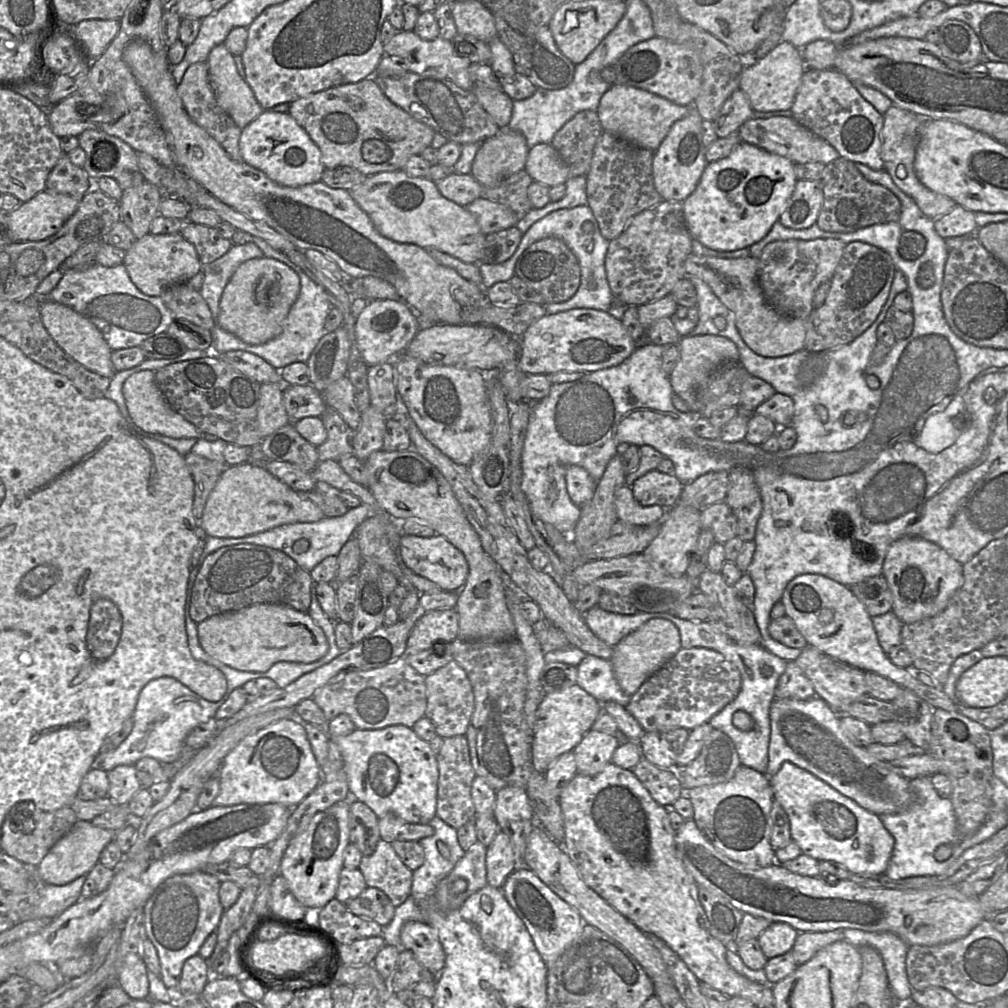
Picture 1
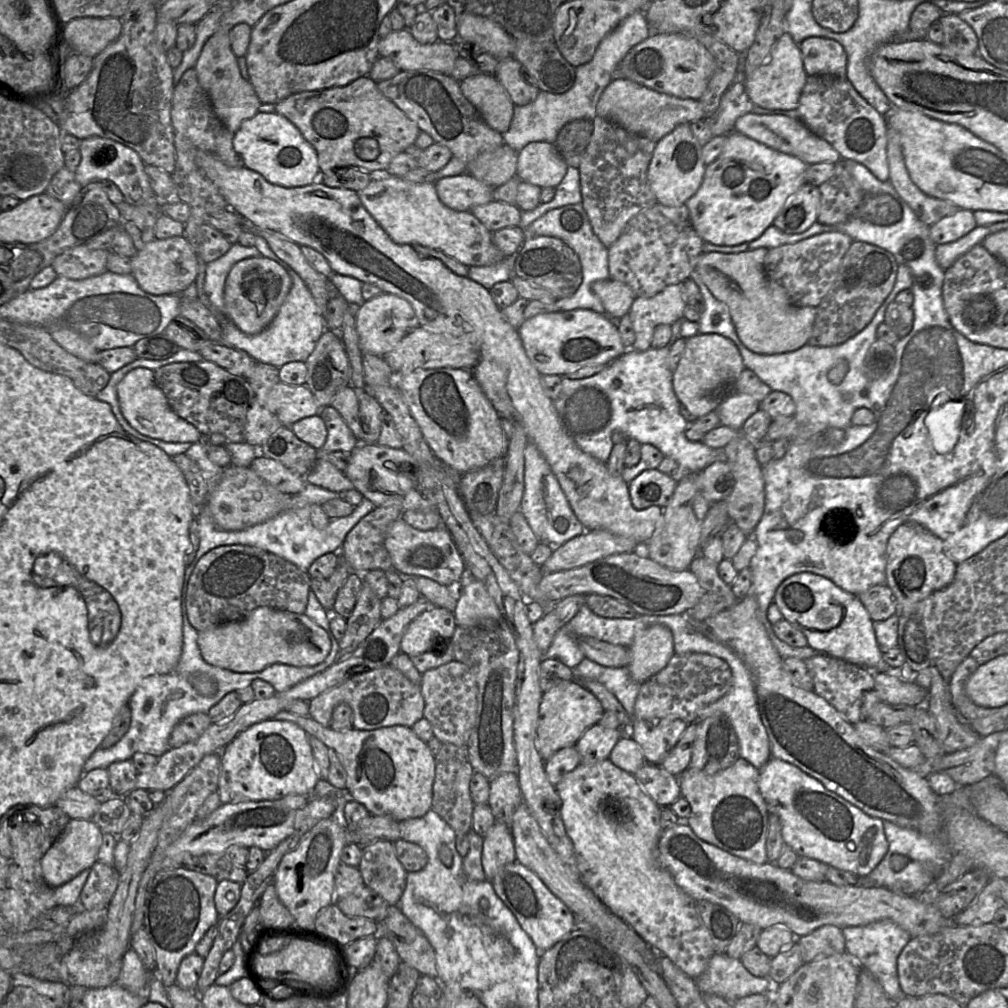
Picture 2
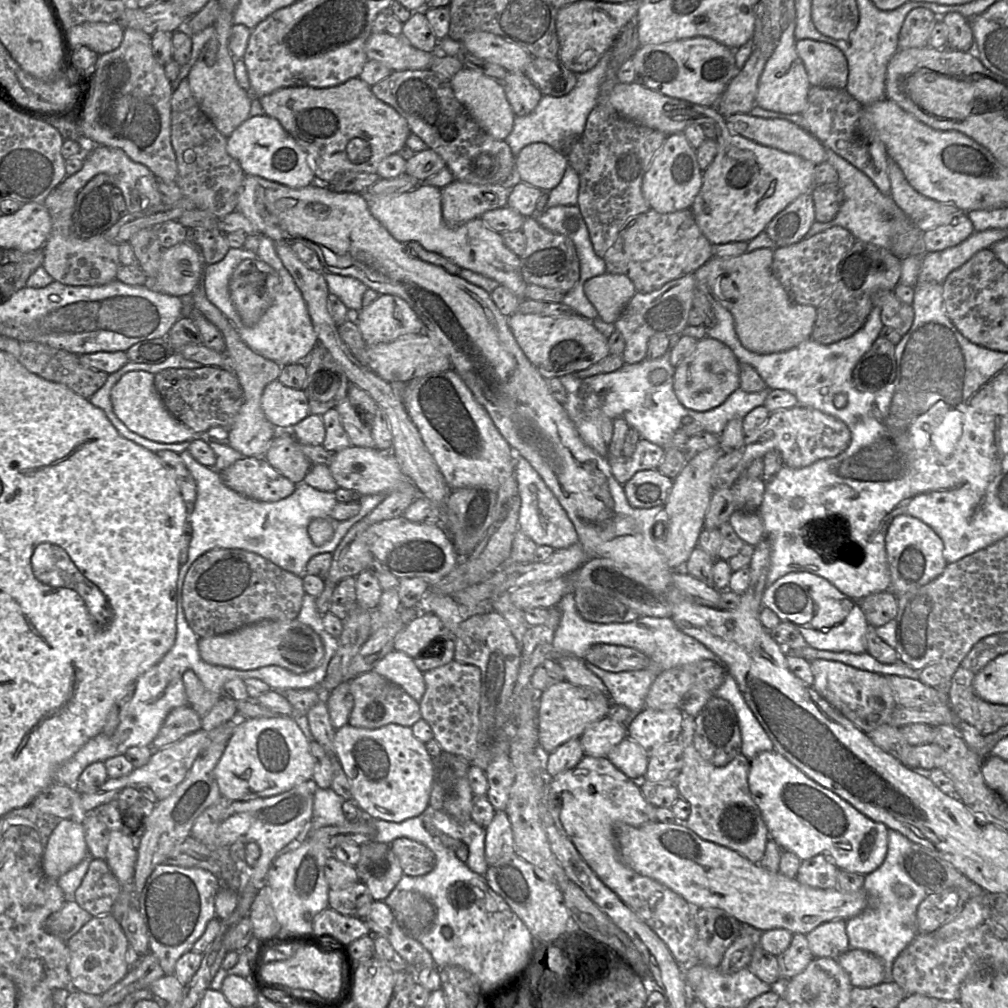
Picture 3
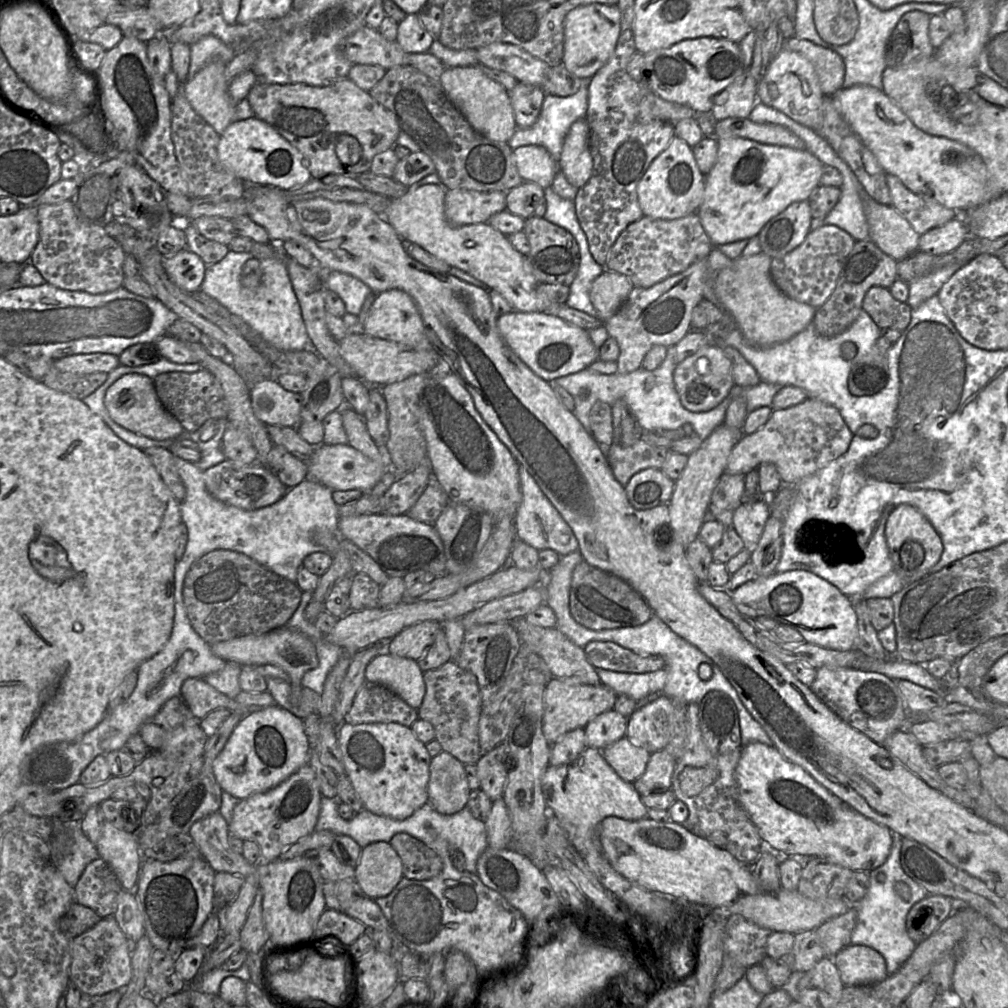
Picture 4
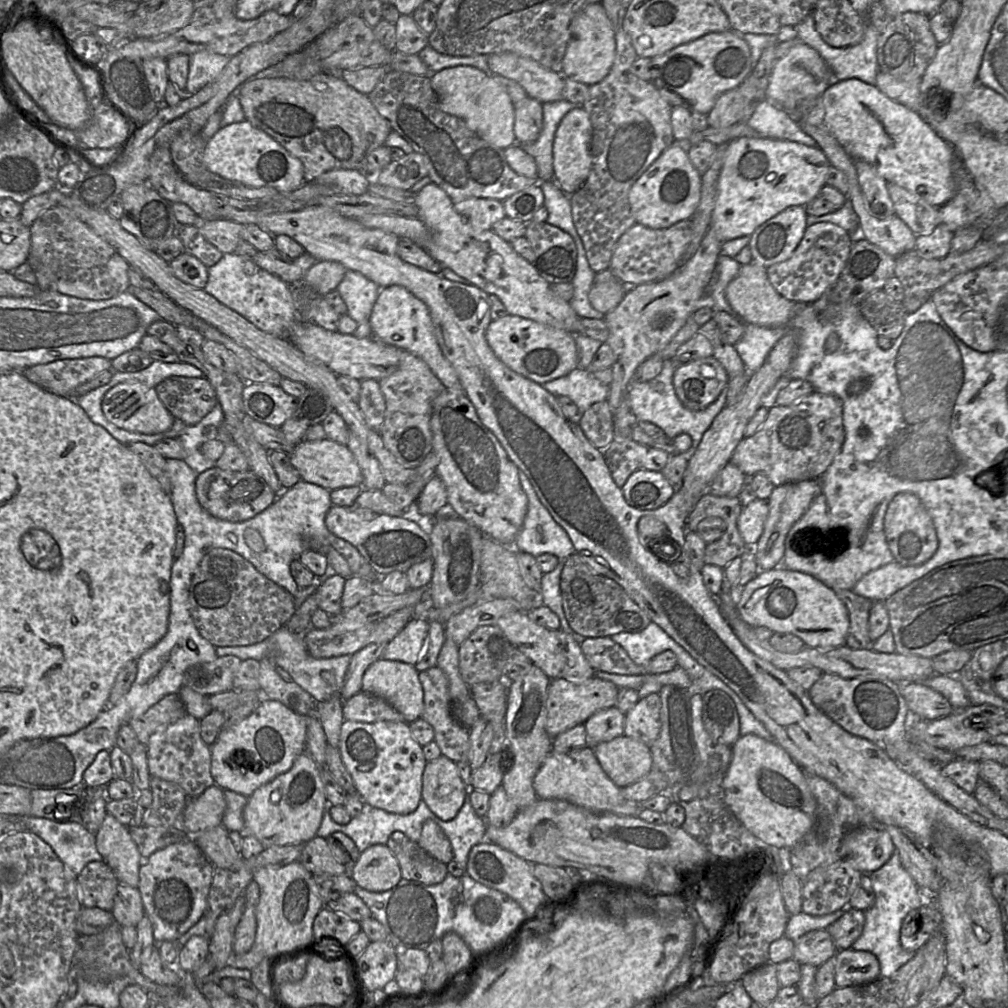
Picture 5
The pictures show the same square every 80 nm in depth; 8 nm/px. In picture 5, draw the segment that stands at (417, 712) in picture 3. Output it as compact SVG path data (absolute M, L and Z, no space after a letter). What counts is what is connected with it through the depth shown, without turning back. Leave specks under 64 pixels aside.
M363 691L343 702L344 720L364 723L378 721L405 722L403 715L386 700Z

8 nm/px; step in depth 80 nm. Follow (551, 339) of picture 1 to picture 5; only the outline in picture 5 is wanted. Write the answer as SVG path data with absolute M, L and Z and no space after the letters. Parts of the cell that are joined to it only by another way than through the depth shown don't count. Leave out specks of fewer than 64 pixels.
M506 314L491 321L485 336L495 355L506 366L536 383L544 384L577 368L576 338L565 330Z

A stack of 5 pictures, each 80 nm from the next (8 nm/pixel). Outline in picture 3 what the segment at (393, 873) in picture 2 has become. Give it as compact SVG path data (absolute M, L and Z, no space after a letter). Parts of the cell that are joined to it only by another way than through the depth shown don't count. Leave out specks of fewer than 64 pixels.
M369 842L360 846L360 859L355 866L359 881L372 876L382 876L388 867L387 854L390 845L380 842Z

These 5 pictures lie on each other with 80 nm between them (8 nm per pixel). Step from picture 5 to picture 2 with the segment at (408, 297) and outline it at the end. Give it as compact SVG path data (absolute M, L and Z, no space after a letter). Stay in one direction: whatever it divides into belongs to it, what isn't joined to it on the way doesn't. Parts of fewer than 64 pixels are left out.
M382 293L364 301L356 316L355 326L362 353L383 357L391 351L410 331L421 327L411 305L393 294Z

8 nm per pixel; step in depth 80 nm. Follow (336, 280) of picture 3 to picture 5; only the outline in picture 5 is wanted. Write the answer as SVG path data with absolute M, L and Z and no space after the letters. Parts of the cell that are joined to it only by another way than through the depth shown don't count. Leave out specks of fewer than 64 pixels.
M346 270L336 288L346 305L346 314L357 324L369 322L379 289L373 281L353 270Z

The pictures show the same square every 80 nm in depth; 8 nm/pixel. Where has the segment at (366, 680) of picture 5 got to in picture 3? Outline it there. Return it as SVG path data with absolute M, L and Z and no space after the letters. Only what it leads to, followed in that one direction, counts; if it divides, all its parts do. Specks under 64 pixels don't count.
M392 651L373 668L377 674L400 686L417 702L422 700L426 690L423 673L414 659L404 652Z

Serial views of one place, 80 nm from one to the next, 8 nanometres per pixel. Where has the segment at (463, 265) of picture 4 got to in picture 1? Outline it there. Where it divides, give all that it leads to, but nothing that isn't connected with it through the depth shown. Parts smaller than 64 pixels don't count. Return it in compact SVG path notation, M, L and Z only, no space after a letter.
M403 170L381 172L367 176L361 184L348 191L360 208L368 214L382 236L398 243L414 244L423 249L435 248L465 263L480 263L486 235L481 231L476 217L465 207L442 196L430 179L410 177Z

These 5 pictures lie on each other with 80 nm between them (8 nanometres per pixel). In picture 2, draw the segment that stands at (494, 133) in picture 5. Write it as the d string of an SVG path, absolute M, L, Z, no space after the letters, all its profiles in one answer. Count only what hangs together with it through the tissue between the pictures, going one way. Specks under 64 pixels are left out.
M495 75L469 76L460 81L460 89L489 127L500 134L509 129L515 105Z

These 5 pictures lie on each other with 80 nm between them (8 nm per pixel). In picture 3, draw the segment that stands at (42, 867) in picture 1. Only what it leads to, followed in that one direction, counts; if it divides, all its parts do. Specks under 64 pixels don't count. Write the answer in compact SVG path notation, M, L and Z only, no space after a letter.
M61 819L46 844L42 858L44 872L58 879L89 853L82 822L77 819Z

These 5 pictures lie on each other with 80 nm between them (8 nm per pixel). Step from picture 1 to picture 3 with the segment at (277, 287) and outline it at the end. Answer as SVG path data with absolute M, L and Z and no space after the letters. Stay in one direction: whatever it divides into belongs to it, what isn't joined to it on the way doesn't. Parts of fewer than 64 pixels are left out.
M245 259L234 269L229 291L246 326L255 325L270 307L280 283L278 273L259 259Z

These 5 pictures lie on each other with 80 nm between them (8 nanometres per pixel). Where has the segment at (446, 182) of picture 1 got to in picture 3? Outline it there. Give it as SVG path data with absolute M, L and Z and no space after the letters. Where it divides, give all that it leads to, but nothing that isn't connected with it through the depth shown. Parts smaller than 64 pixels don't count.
M452 181L441 189L442 216L451 227L480 218L485 212L507 206L512 182L476 185Z

